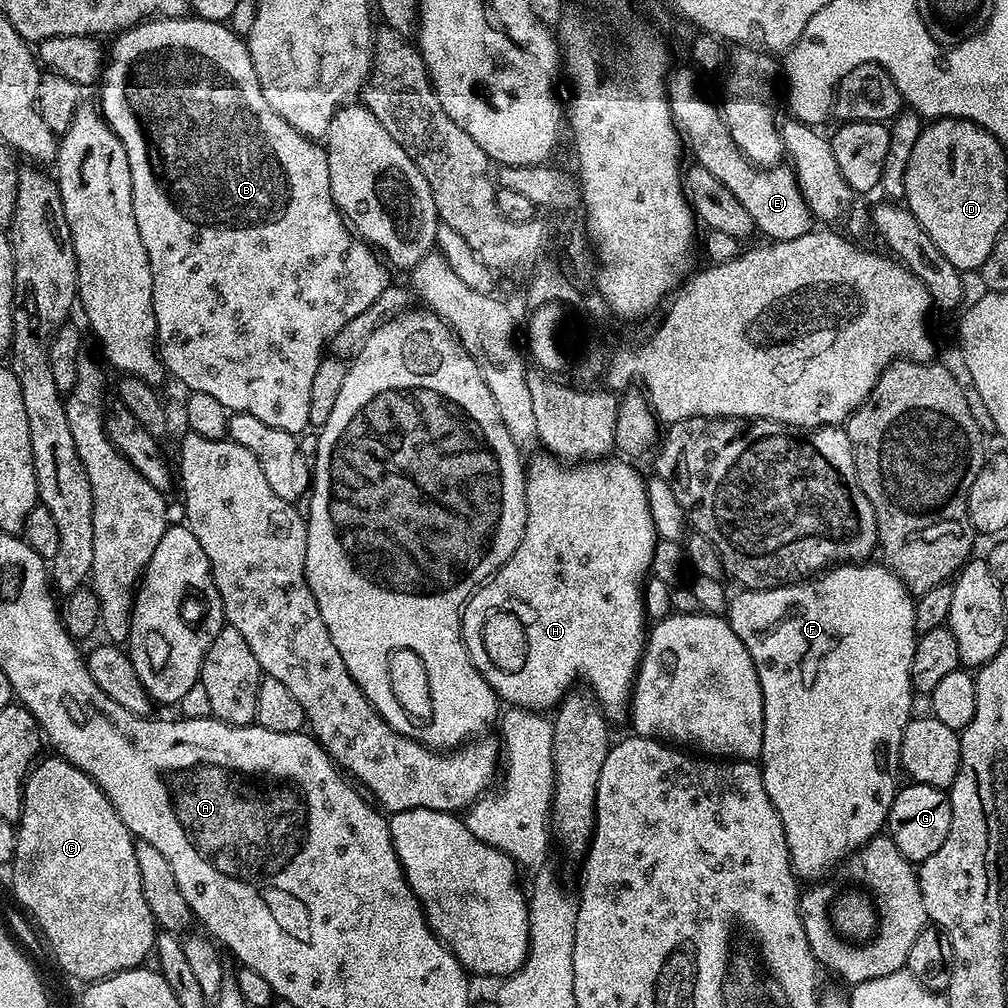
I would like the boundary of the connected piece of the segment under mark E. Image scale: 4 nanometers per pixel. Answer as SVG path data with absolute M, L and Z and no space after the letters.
M673 67L666 81L668 85L668 105L672 111L672 121L680 129L683 143L693 152L695 163L701 164L738 202L750 213L756 223L756 232L769 241L802 238L802 234L813 231L814 217L802 198L802 190L796 181L796 173L788 166L757 168L734 146L734 138L726 130L721 109L700 96L692 96L692 72L688 68Z

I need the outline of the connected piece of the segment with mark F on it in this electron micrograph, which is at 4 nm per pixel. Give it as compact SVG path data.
M849 562L847 564L837 564L817 575L815 578L805 578L795 582L783 584L781 588L757 588L755 590L740 590L740 593L733 595L728 602L728 611L726 619L728 625L734 630L734 634L738 634L738 638L742 638L742 642L746 646L746 650L750 654L750 658L756 667L756 673L760 679L762 686L762 698L764 699L764 741L762 742L762 750L759 759L762 761L762 771L764 774L764 785L766 786L766 794L770 794L770 802L774 806L774 810L778 810L778 814L782 818L782 830L786 830L786 846L790 850L790 858L792 859L792 871L796 873L801 881L816 880L819 876L824 876L836 863L847 861L848 857L861 848L868 840L873 840L876 836L881 835L882 829L888 823L888 811L894 802L898 791L898 783L896 784L896 772L900 768L900 743L902 742L902 734L906 730L908 721L913 719L912 712L912 696L914 697L914 689L912 686L912 663L914 662L914 650L918 633L916 630L916 600L913 593L908 591L906 585L896 577L895 572L883 563L868 564L872 562Z

